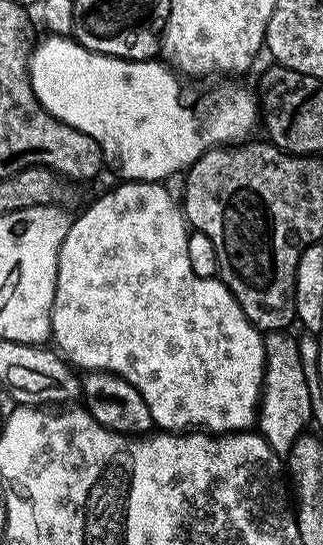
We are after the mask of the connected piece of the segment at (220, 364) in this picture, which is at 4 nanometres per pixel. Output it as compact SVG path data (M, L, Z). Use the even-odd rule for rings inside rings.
M121 181L114 191L101 195L78 219L74 218L69 225L69 232L61 246L57 262L57 288L53 302L52 342L56 350L74 368L82 372L110 371L113 375L123 377L135 389L139 389L139 397L147 401L147 409L151 409L154 424L165 433L188 433L194 429L202 433L228 433L230 431L250 430L257 422L257 409L261 401L261 382L265 376L265 341L262 332L253 326L251 321L239 309L235 297L227 289L220 278L204 279L191 269L191 261L187 258L187 237L190 228L182 208L169 196L169 191L160 182Z

